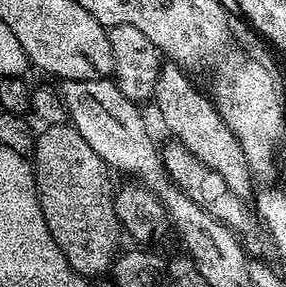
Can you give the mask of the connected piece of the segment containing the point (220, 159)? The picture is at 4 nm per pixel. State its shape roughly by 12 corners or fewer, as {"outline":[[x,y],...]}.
{"outline":[[175,62],[151,101],[181,146],[251,199],[246,152]]}

